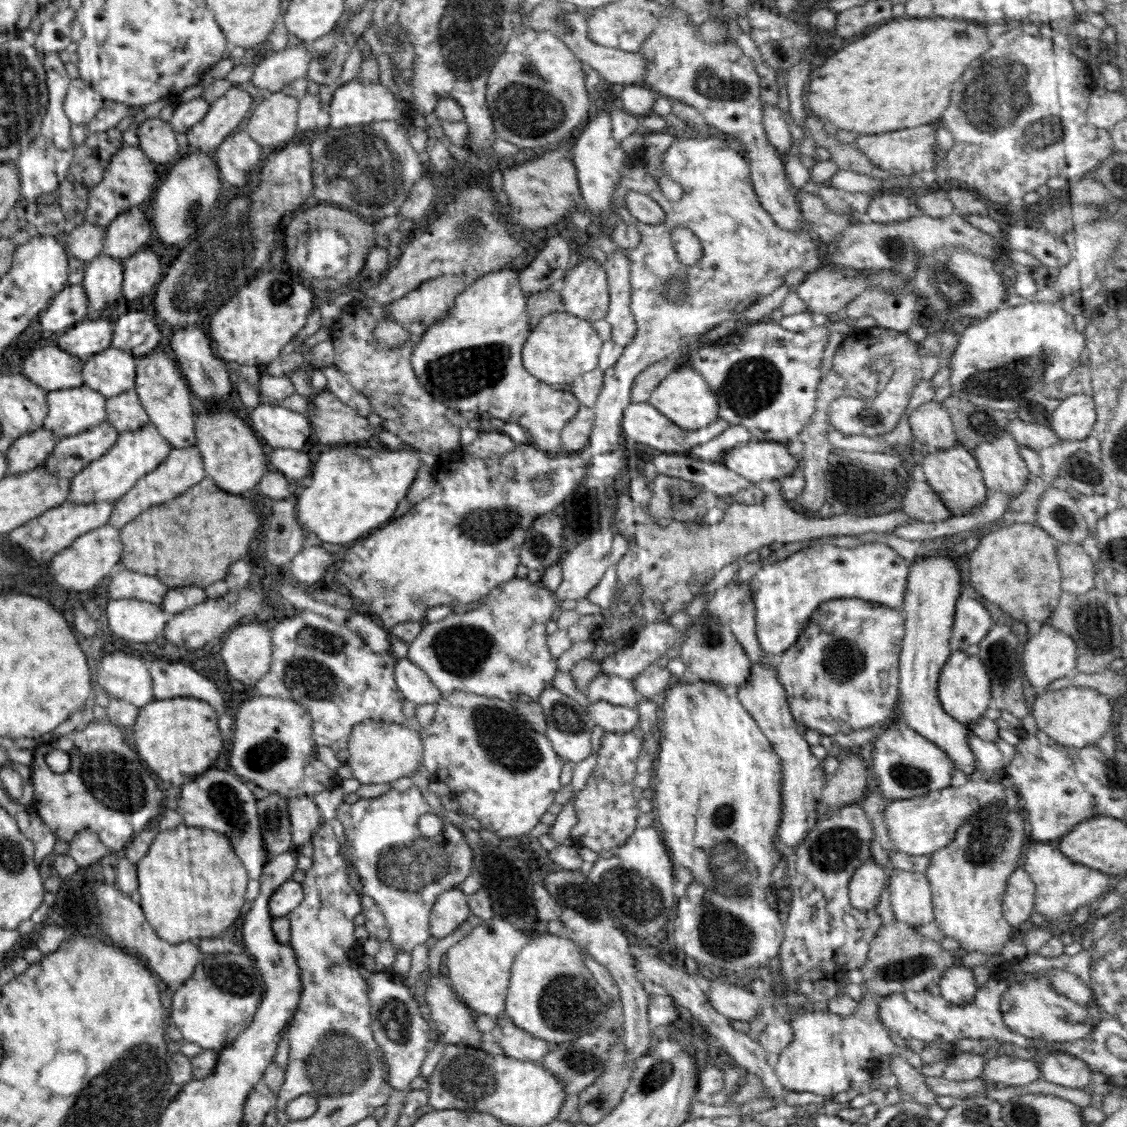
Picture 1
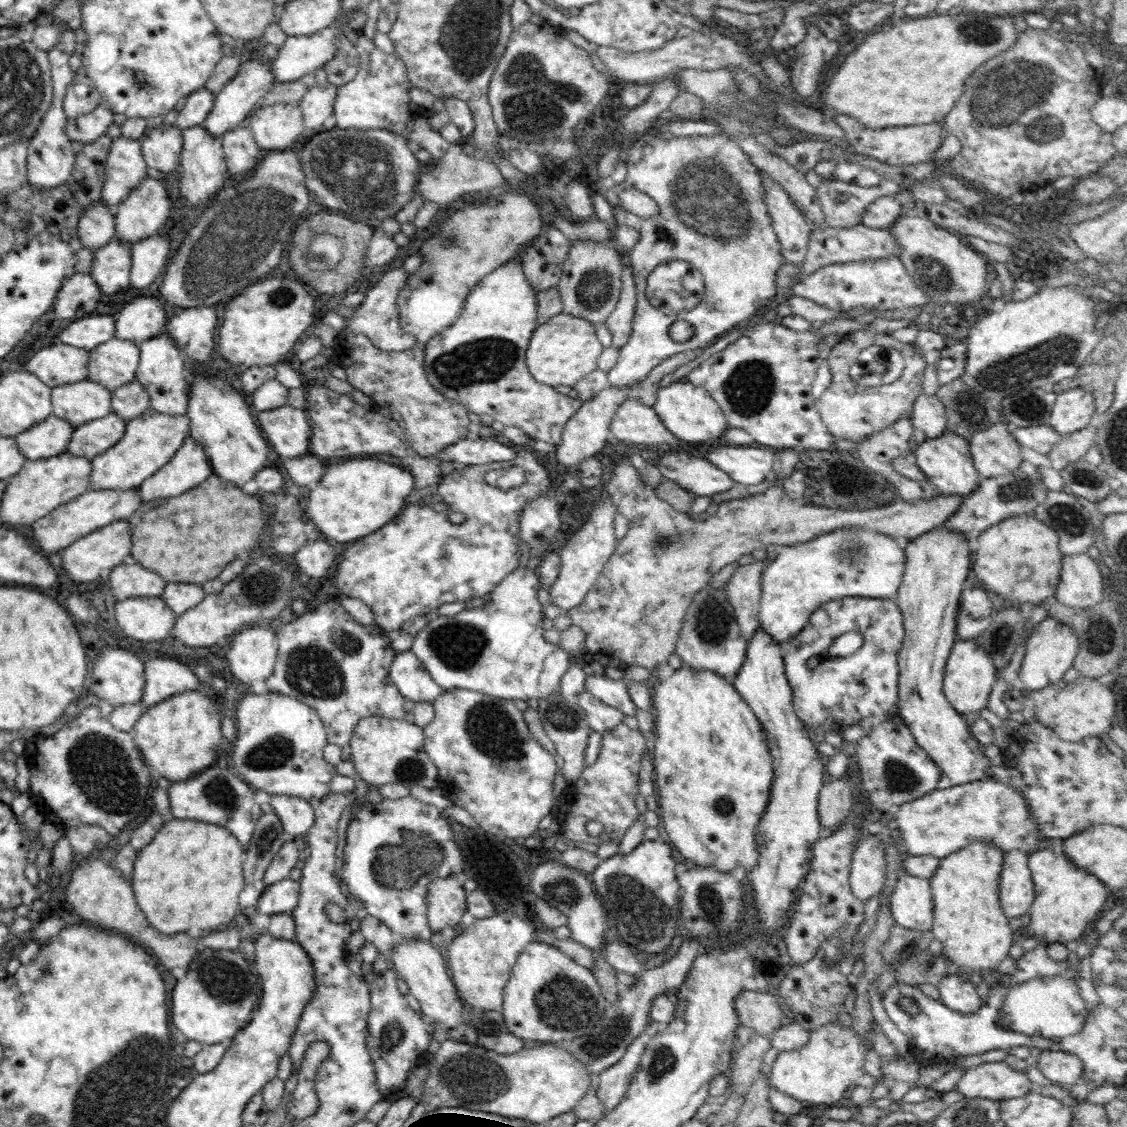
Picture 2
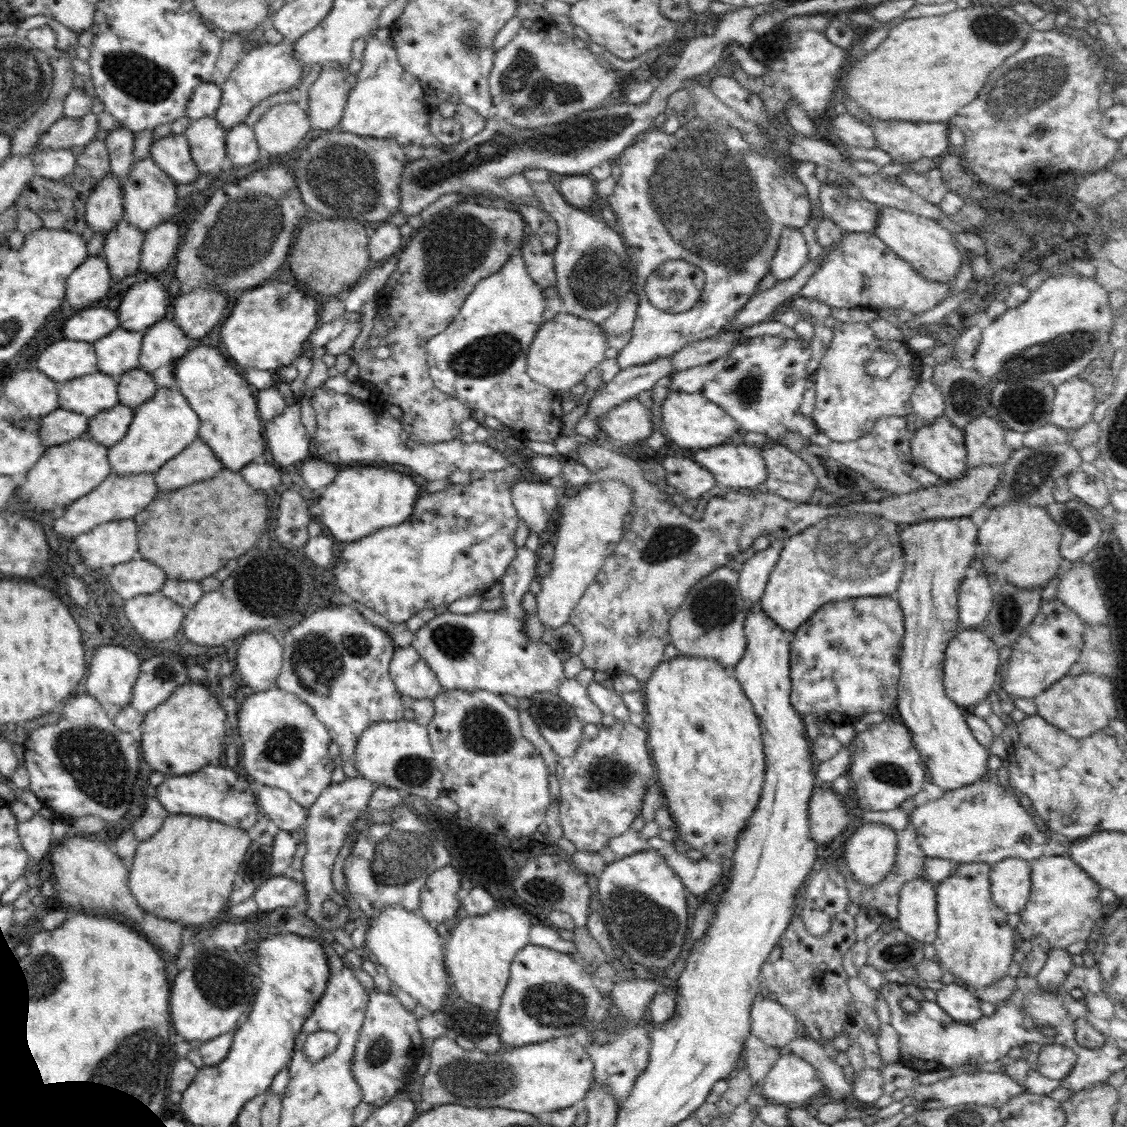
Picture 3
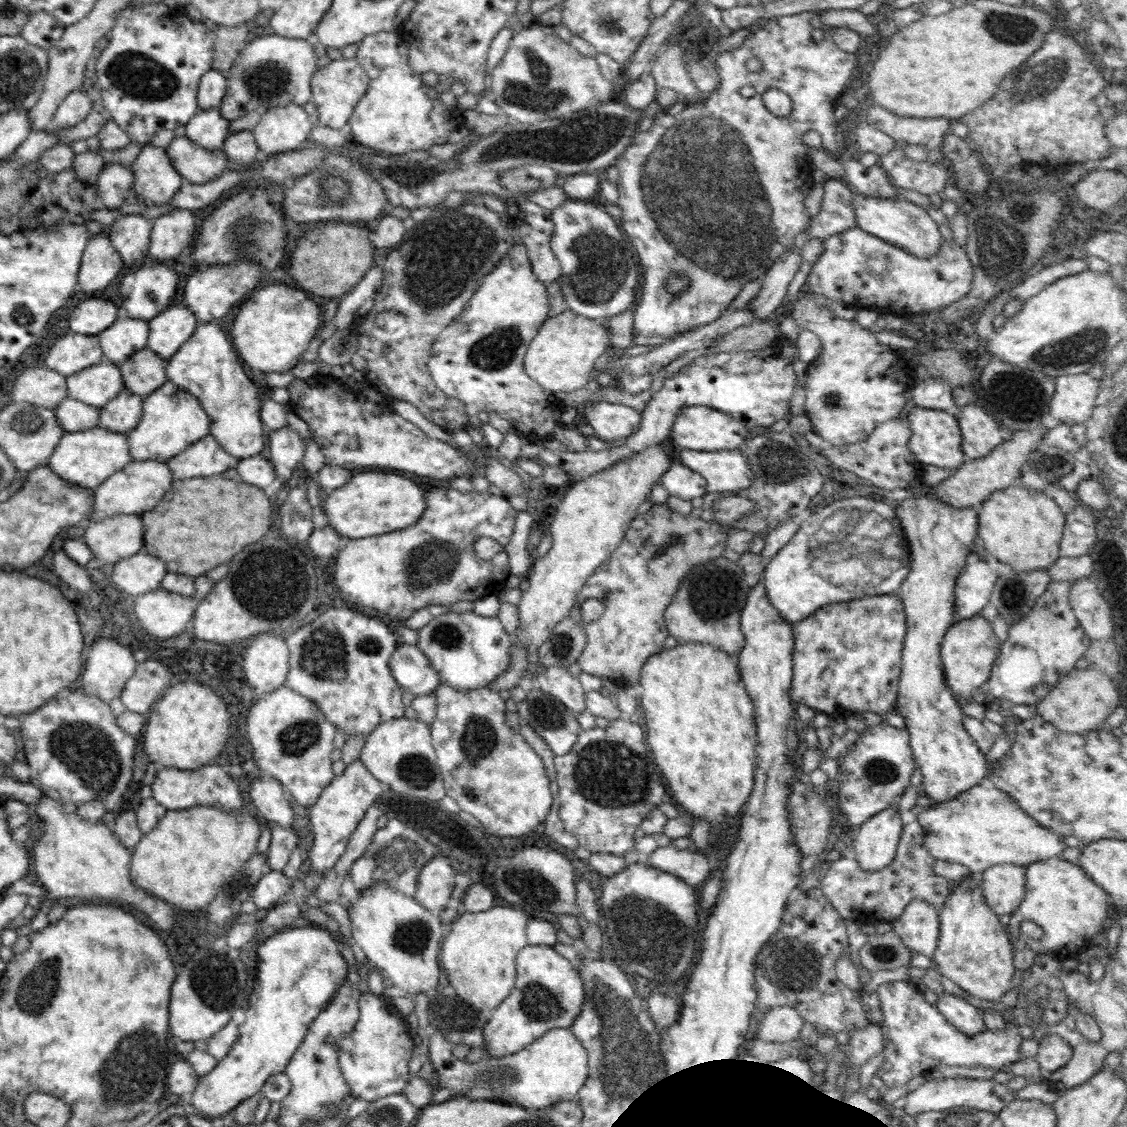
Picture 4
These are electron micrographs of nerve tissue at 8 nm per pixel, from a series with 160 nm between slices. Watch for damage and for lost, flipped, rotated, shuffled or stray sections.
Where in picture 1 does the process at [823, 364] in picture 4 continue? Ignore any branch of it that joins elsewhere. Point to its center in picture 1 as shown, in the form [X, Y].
[851, 416]

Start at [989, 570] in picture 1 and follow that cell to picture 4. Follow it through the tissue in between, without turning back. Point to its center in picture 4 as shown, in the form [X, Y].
[1021, 529]

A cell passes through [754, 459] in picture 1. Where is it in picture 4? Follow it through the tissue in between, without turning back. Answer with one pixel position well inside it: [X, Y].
[724, 471]

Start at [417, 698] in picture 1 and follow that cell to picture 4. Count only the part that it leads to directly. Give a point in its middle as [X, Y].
[413, 670]

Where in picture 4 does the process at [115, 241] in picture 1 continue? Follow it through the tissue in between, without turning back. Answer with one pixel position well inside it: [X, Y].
[156, 181]

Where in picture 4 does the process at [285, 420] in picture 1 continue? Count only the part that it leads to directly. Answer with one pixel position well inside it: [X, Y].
[287, 447]

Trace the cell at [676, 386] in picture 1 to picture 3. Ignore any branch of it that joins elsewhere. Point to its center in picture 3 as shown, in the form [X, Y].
[690, 420]

